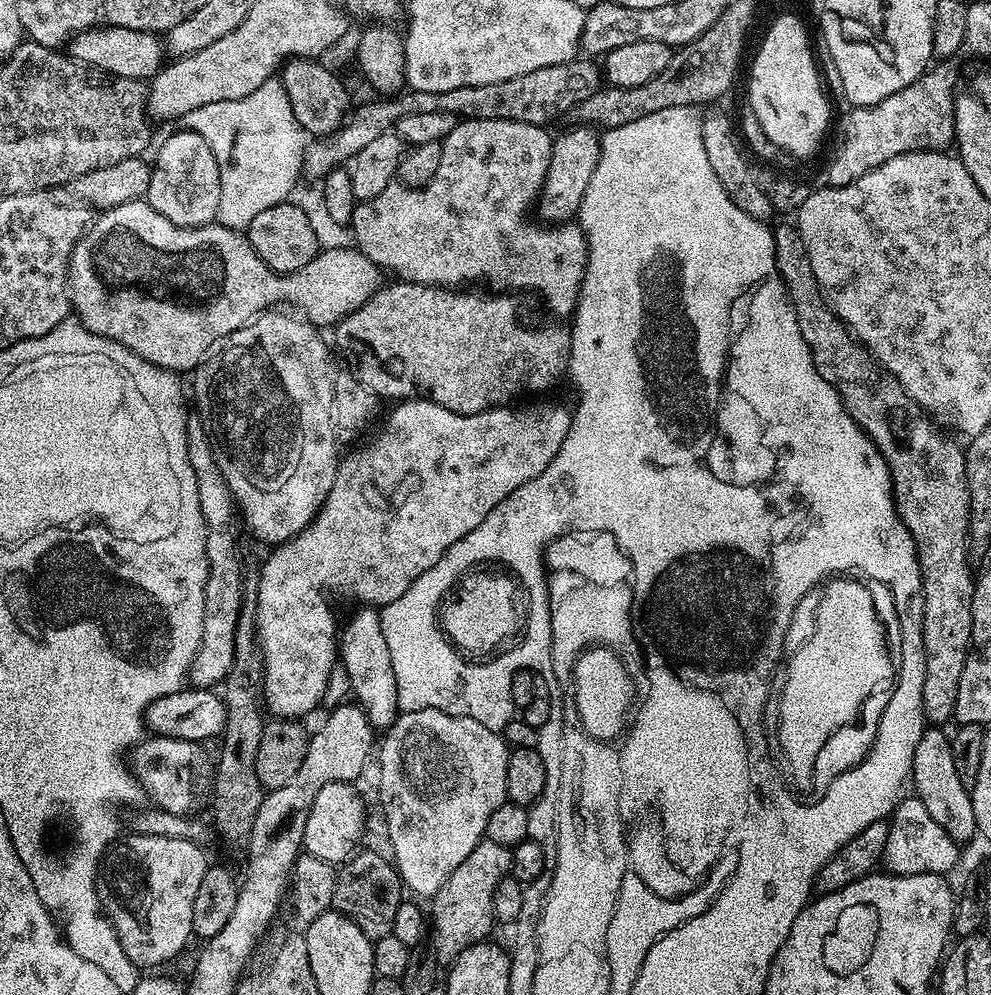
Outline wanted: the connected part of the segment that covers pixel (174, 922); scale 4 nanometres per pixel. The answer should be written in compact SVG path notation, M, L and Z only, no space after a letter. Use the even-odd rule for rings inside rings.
M129 835L117 839L104 853L100 869L96 872L96 893L103 915L118 934L118 942L122 942L126 958L130 958L137 969L156 970L159 964L174 959L187 946L188 939L193 939L194 894L198 894L202 874L206 874L210 860L204 857L205 849L194 841L176 837Z

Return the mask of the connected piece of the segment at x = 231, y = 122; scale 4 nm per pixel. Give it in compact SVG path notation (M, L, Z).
M279 79L262 82L262 86L258 86L254 94L246 94L246 98L198 106L198 110L190 110L190 114L183 116L182 124L187 131L197 132L207 142L218 162L220 201L216 214L222 226L248 229L250 222L256 215L262 214L262 210L270 210L270 206L285 203L292 188L301 179L306 133L298 118L294 118L294 110L290 110L290 98L286 98L286 90L280 85Z

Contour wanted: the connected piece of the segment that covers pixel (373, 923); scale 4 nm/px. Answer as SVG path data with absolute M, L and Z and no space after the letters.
M357 851L339 865L334 882L332 908L350 918L350 922L354 922L354 926L358 926L358 930L362 930L362 934L366 934L366 938L373 942L392 934L394 913L402 903L400 876L393 861L387 855L384 856L376 852Z

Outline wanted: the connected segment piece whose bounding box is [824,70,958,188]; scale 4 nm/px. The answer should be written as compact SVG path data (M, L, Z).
M925 71L920 79L898 90L898 94L882 98L882 102L851 109L852 113L844 120L844 141L824 172L827 187L846 186L903 152L943 152L953 147L956 139L954 89L958 79L952 72L932 71Z

